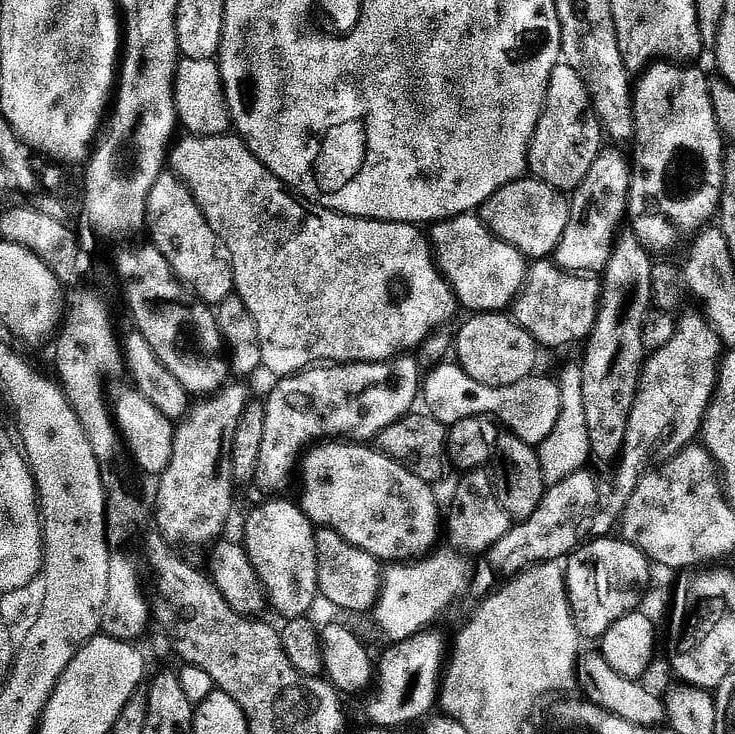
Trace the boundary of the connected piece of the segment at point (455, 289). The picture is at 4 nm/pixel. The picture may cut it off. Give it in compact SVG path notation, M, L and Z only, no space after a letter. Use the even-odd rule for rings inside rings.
M479 215L457 216L455 220L431 225L430 247L459 307L469 308L469 313L503 313L511 309L516 297L525 291L524 275L529 267L526 257L514 246L499 240Z

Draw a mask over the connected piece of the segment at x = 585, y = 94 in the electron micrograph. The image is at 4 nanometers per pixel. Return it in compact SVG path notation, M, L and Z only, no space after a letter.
M571 70L557 71L548 83L548 97L544 103L544 113L538 122L538 130L532 139L532 145L528 147L528 167L531 175L537 180L546 182L559 192L571 194L580 187L581 182L590 174L590 166L600 157L600 153L606 144L606 133L600 127L600 120L592 108L592 95L580 77Z

